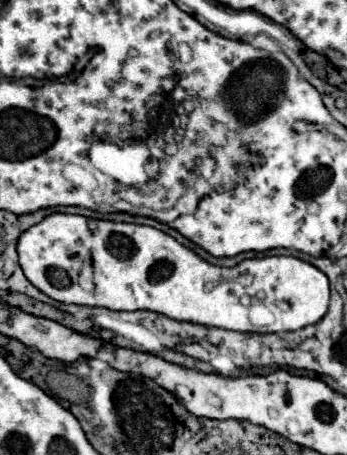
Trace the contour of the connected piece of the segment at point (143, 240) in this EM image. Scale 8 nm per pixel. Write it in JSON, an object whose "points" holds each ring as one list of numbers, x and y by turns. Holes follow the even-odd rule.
{"points":[[51,213,45,221,29,227,17,241,19,265,25,277,45,295,61,303,77,303,89,307,107,307,111,311,155,311,163,313,177,321,191,321,207,327,233,329,233,331,251,331,251,333,281,333,297,331,301,327,313,325,323,319,329,307,329,281,313,265,291,257,263,257,247,259,237,267,213,267,197,257,191,249,177,243,171,235,135,223,117,223,105,219,87,219,69,213],[85,265,91,265,95,285,85,289,79,283,81,271],[239,275,253,275,253,283,243,287,235,281]]}

